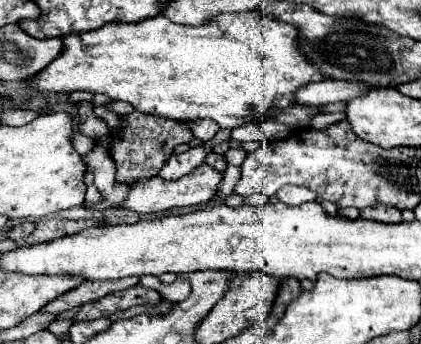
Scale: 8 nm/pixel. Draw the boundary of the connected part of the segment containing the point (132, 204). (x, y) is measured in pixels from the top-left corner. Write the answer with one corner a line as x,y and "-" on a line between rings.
205,163
195,167
189,175
185,175
185,177
177,179
177,181
165,181
165,179
155,175
155,177
131,183
127,197
119,207
131,209
131,211
137,211
137,213
159,213
159,211
167,211
171,207
201,205
201,203
207,203
209,199
215,197
215,191
217,191
217,185
219,185
221,179
223,179
223,175
219,171
213,171

